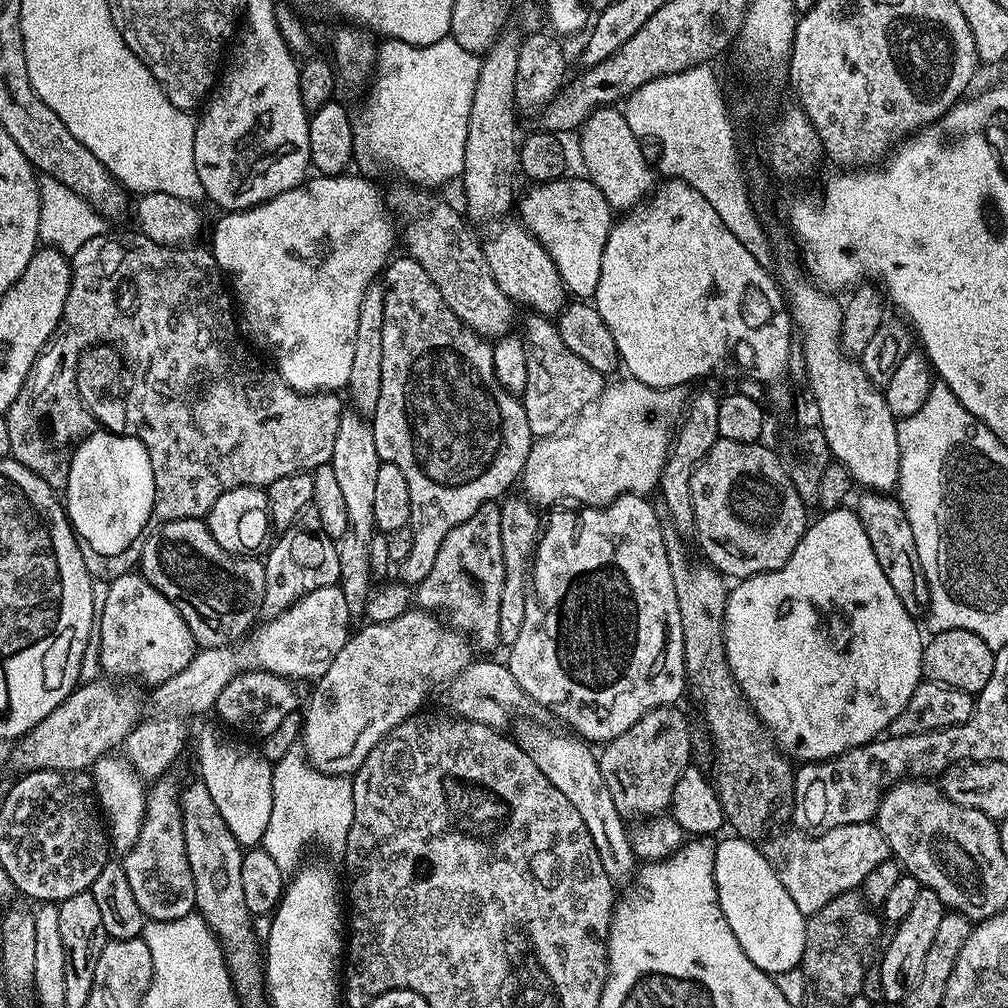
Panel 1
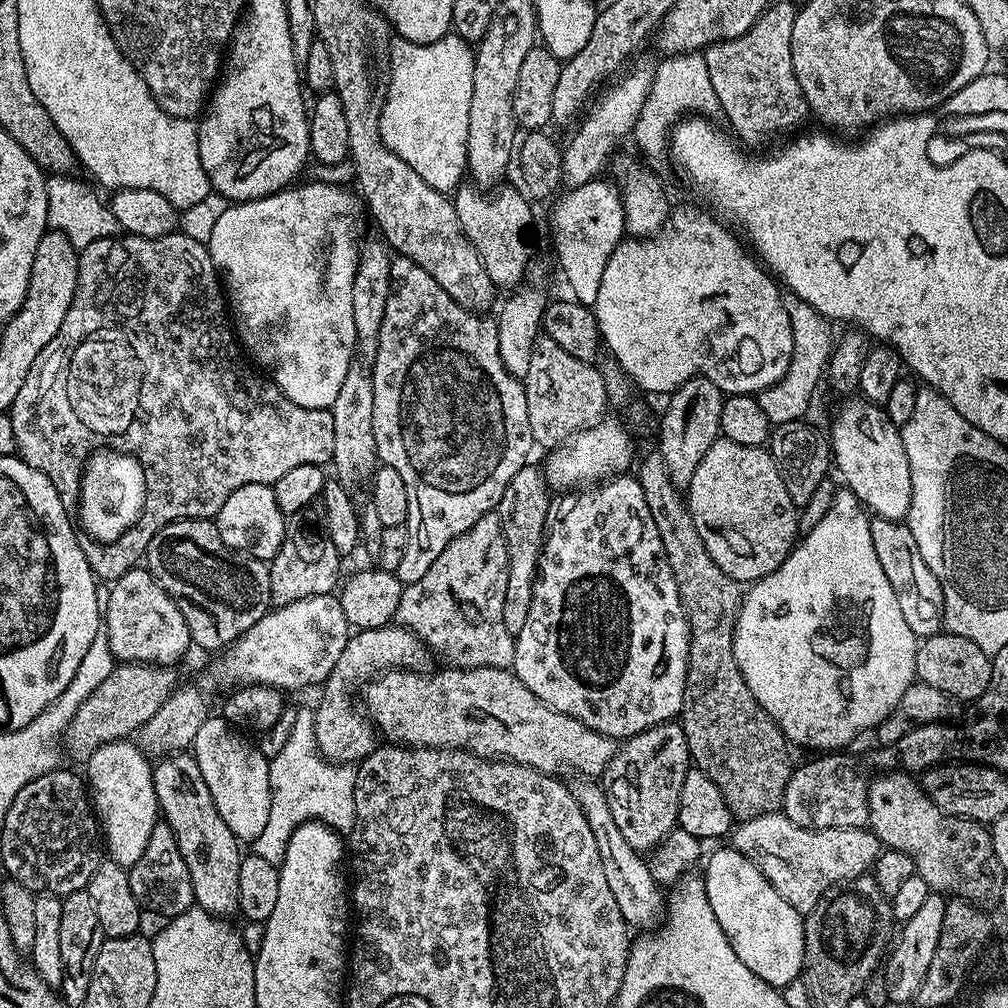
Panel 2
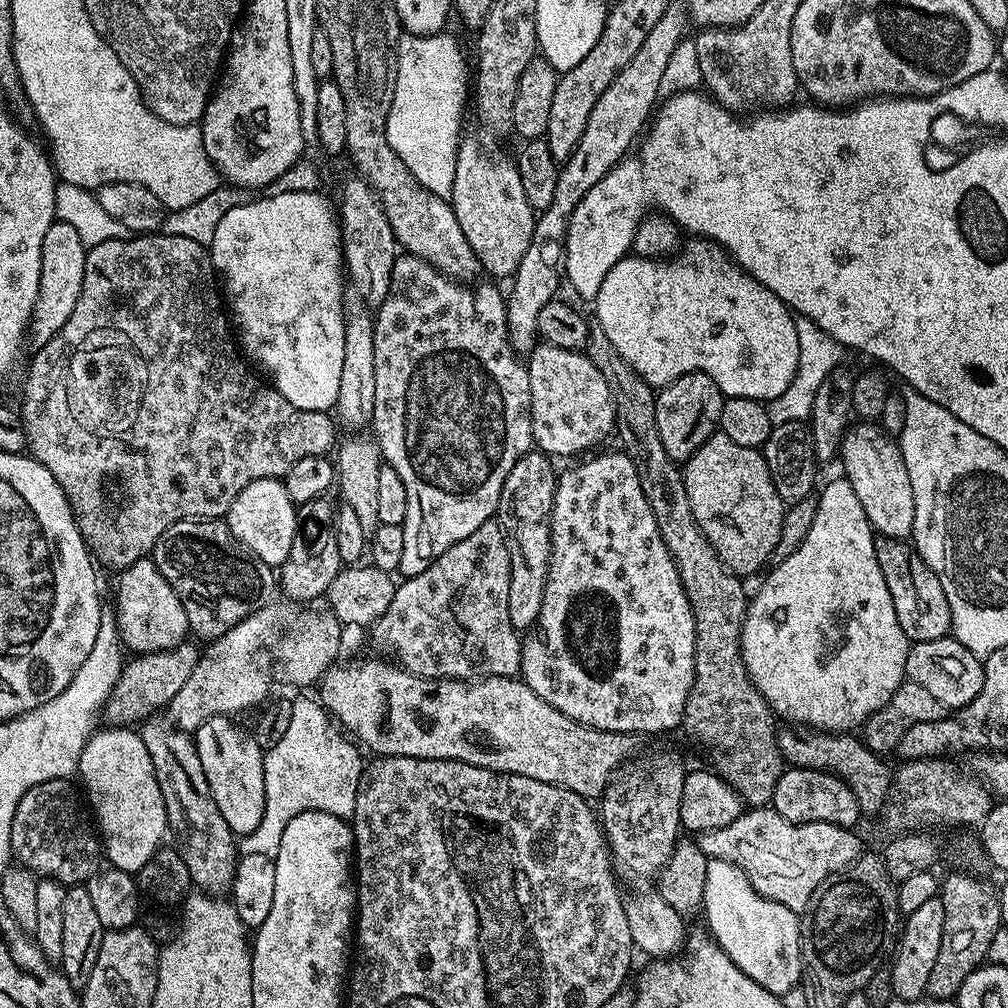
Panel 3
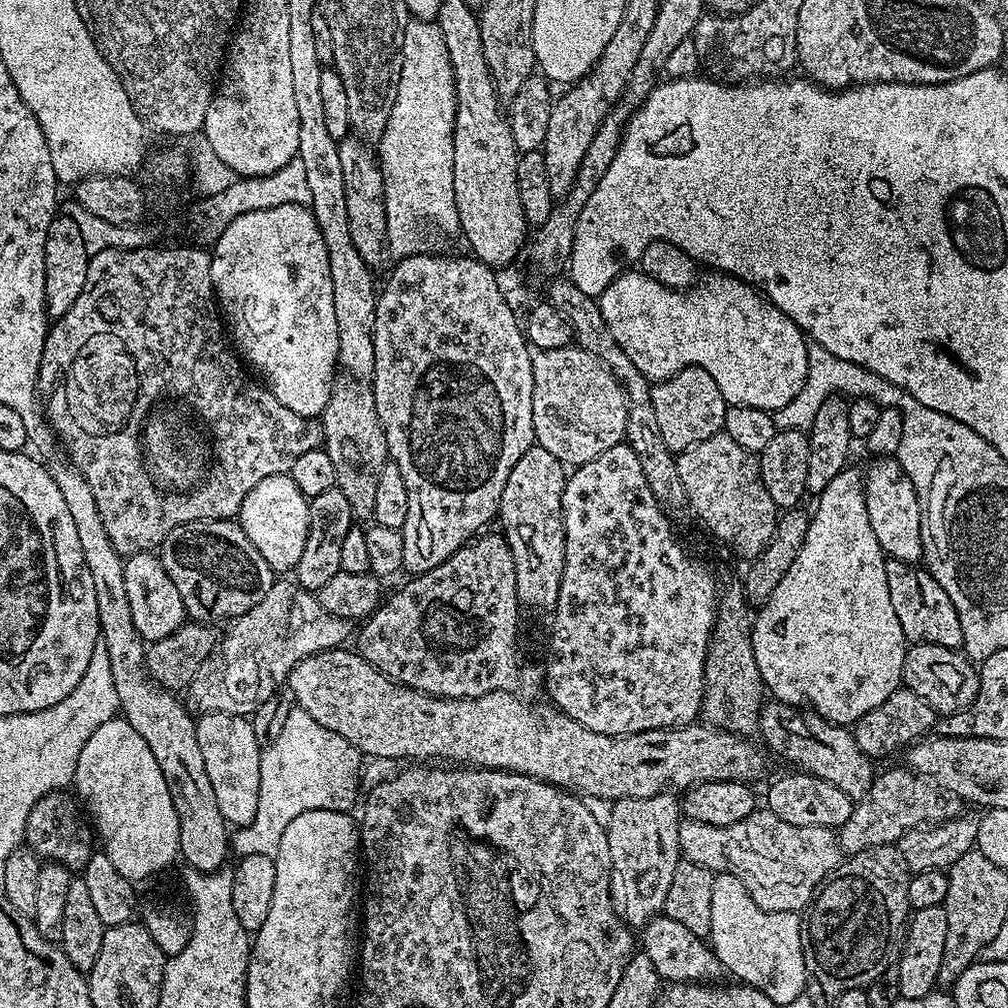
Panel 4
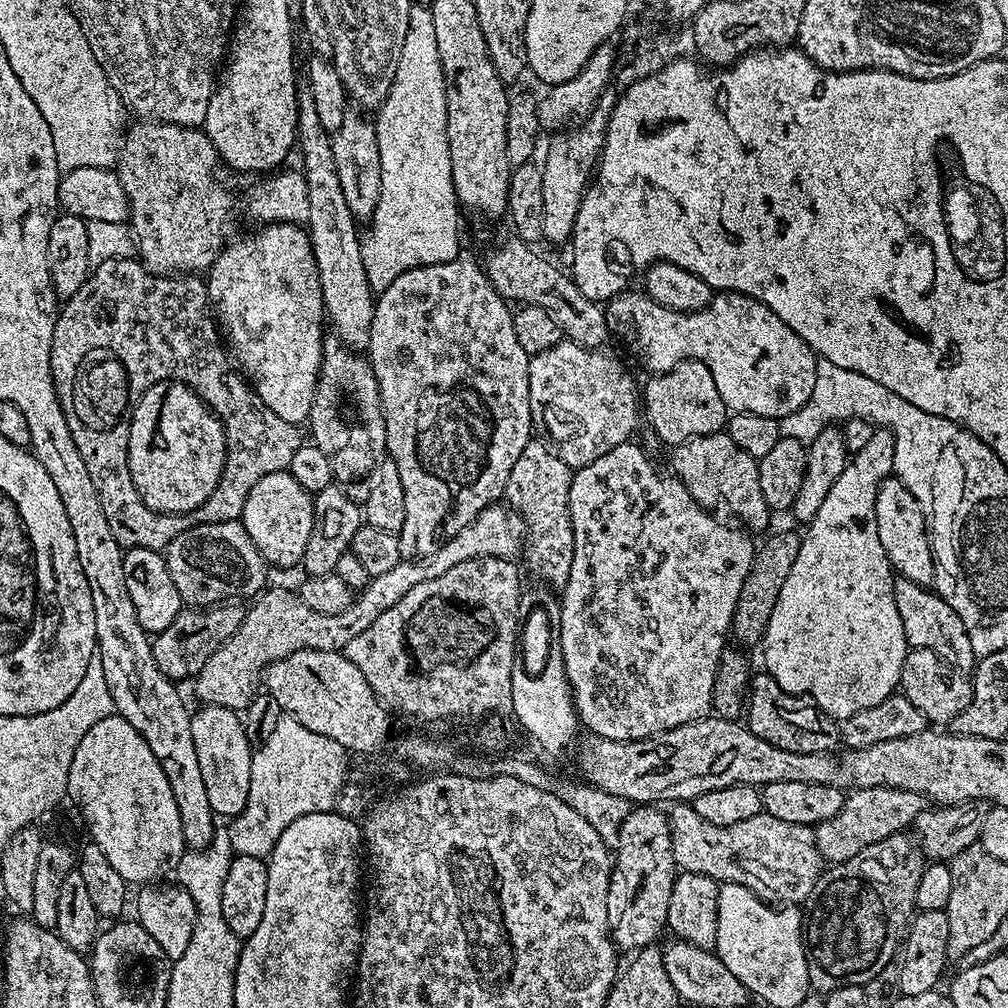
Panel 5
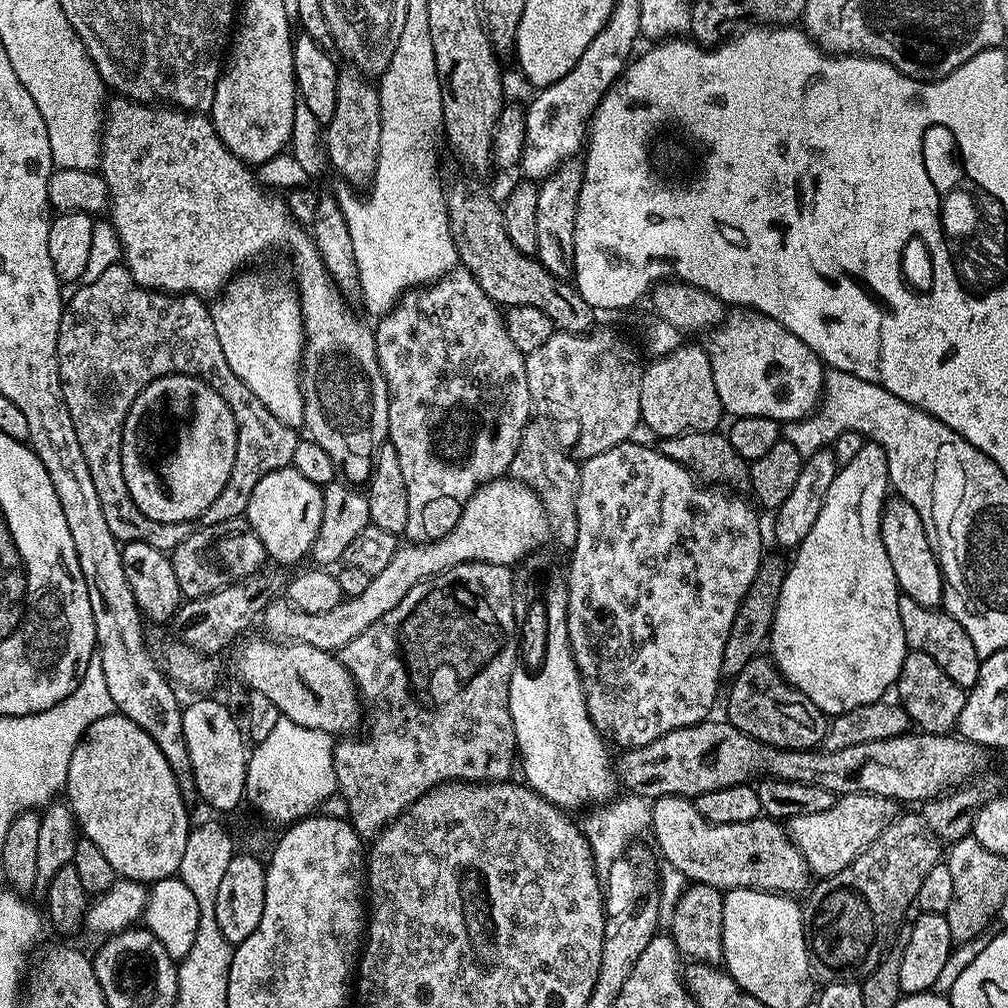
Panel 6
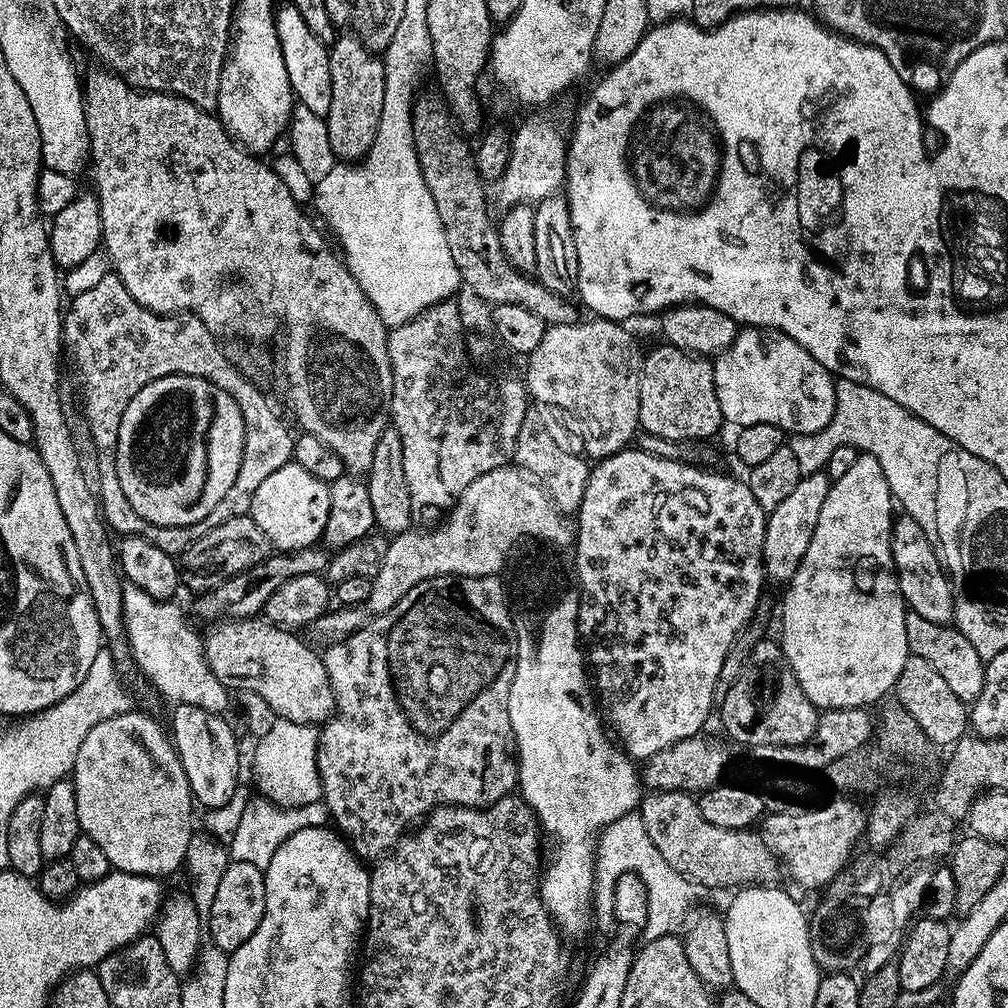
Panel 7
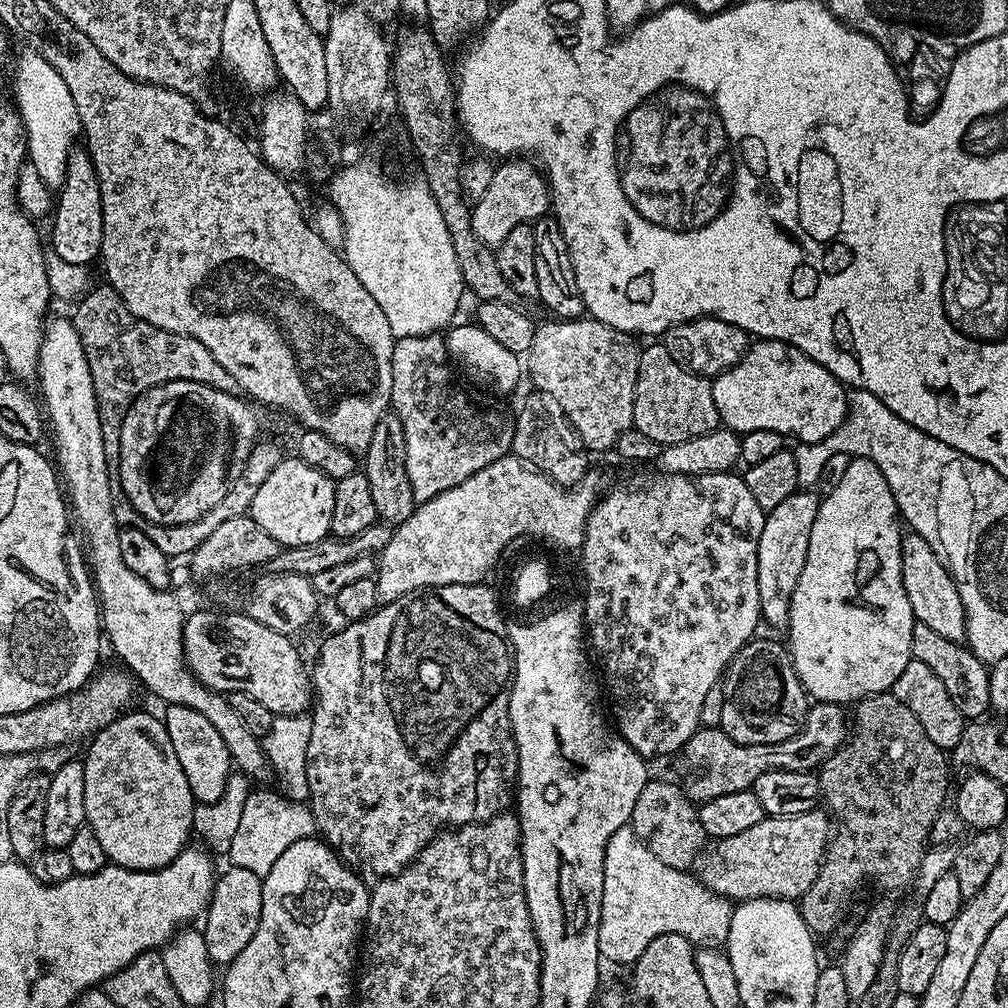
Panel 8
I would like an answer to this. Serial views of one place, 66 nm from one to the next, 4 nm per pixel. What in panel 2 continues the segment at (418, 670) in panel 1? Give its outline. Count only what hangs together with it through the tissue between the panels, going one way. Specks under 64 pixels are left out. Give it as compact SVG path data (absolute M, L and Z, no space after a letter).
M389 626L387 628L362 628L349 635L346 650L342 650L342 658L328 675L322 685L324 697L320 705L315 705L316 721L314 722L316 741L320 753L327 760L337 764L352 764L368 756L377 747L378 736L374 725L363 711L356 712L352 705L352 691L373 679L377 674L389 670L420 670L430 657L429 649L421 640L413 636L407 628Z

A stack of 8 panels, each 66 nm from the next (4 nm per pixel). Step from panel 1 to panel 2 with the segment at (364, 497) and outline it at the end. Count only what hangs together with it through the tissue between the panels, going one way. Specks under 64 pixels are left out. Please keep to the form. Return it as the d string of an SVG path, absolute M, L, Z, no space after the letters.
M353 366L349 370L330 411L334 418L334 454L331 463L336 464L335 475L344 482L364 479L367 481L378 467L374 442L374 390L367 367Z

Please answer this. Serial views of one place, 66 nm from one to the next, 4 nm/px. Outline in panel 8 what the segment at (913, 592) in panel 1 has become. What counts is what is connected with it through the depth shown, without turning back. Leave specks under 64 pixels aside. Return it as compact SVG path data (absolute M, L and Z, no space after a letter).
M916 623L912 631L912 659L926 662L938 678L942 678L942 686L950 693L954 706L964 715L965 721L975 722L989 715L992 703L990 702L990 672L972 649L961 641L942 638L942 634L934 634L930 626Z

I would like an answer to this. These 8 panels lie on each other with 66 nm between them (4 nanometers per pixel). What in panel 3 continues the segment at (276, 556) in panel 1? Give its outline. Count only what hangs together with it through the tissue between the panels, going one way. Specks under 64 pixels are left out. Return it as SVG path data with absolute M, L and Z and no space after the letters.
M328 498L311 500L299 505L298 520L301 525L312 524L294 538L294 546L290 548L290 558L278 570L278 588L282 593L294 600L316 600L325 595L341 570L340 555L336 530L332 523L336 519L337 505L331 504Z

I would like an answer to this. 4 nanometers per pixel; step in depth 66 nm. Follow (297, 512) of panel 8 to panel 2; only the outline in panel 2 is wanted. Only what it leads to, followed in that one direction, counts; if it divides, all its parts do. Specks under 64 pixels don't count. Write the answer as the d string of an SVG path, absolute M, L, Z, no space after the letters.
M251 484L242 486L222 502L222 510L214 518L222 542L235 552L244 552L265 562L271 562L278 554L286 531L286 514L278 506L278 498L271 484Z

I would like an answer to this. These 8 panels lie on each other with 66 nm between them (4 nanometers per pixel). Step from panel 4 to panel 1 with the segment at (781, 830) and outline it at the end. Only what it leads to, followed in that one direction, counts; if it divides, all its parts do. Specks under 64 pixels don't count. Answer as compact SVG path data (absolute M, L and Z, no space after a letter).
M875 823L851 824L850 826L838 826L819 833L817 840L811 840L808 836L799 836L792 832L789 836L772 836L768 845L763 845L762 851L772 861L777 872L780 873L780 881L786 886L788 893L794 898L794 904L802 910L805 918L814 915L826 902L830 902L838 894L859 889L864 883L866 874L878 866L878 862L889 859L890 849L888 840L882 834L882 830Z

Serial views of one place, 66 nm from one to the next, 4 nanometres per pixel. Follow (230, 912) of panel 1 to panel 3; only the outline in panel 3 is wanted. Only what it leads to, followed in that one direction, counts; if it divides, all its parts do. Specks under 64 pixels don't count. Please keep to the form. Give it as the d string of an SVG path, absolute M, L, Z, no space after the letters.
M148 718L139 725L138 731L142 742L146 742L146 750L150 750L150 758L154 762L154 774L158 778L158 786L162 790L162 798L166 802L168 827L171 835L176 835L174 847L179 852L182 862L186 862L186 870L190 870L190 878L197 889L209 894L224 894L231 889L236 861L238 859L238 840L230 830L226 818L218 810L214 802L214 794L210 794L210 786L206 782L206 774L202 774L202 758L198 758L195 739L181 728L173 726L166 718Z

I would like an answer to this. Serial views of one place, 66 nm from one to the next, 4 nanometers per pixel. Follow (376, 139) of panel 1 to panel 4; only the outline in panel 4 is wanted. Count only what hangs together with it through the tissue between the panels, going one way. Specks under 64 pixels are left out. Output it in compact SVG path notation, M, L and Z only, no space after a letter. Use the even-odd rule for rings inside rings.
M409 19L404 31L404 41L400 51L400 81L396 87L396 101L390 110L390 116L386 122L386 128L378 137L380 152L378 148L378 163L381 172L384 173L384 201L386 202L386 226L388 227L388 238L386 241L386 252L389 257L403 258L405 256L422 256L432 254L444 240L444 232L448 236L456 236L460 231L458 222L458 206L454 202L454 146L452 145L452 131L454 130L454 114L456 113L456 95L454 94L454 76L450 70L450 56L446 54L446 42L442 39L442 30L431 20ZM432 220L432 228L424 228Z

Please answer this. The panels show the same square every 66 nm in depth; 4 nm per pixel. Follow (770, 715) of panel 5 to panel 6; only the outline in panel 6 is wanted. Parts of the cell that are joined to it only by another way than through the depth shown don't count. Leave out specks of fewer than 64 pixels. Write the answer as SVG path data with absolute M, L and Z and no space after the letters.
M761 654L754 657L750 662L746 662L746 666L742 666L742 670L736 676L731 677L730 684L732 684L732 689L728 692L726 719L735 728L742 730L742 734L746 734L755 740L761 740L762 743L775 748L812 750L823 745L824 736L828 733L829 717L825 716L824 711L818 706L814 706L814 702L810 702L810 698L806 698L806 694L802 694L793 688L780 675L779 670L776 669L775 664L767 655Z

